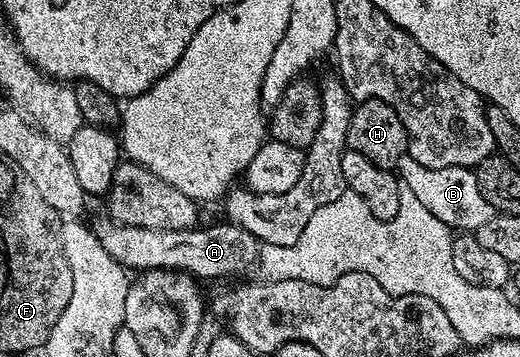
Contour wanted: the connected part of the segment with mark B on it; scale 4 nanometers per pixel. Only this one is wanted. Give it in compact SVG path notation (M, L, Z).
M404 157L396 167L396 173L401 182L408 184L408 189L420 199L420 204L436 216L454 232L473 232L484 220L491 216L488 200L478 190L478 181L474 170L465 166L452 168L424 168L424 164L416 164L416 160Z

